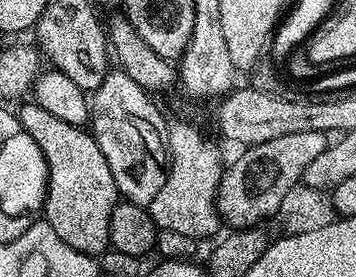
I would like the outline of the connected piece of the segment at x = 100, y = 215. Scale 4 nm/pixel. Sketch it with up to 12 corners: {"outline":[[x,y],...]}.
{"outline":[[18,110],[48,165],[43,217],[70,248],[110,246],[114,172],[85,127]]}

